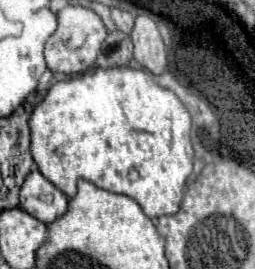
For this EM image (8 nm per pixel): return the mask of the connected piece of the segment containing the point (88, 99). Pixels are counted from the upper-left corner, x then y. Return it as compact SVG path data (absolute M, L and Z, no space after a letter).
M96 66L92 72L56 82L32 110L28 126L32 142L30 152L38 170L68 198L76 194L76 182L84 178L102 190L134 198L150 218L176 214L176 210L180 210L186 182L194 168L194 148L190 140L192 116L172 90L154 82L148 70L130 66L104 70Z

